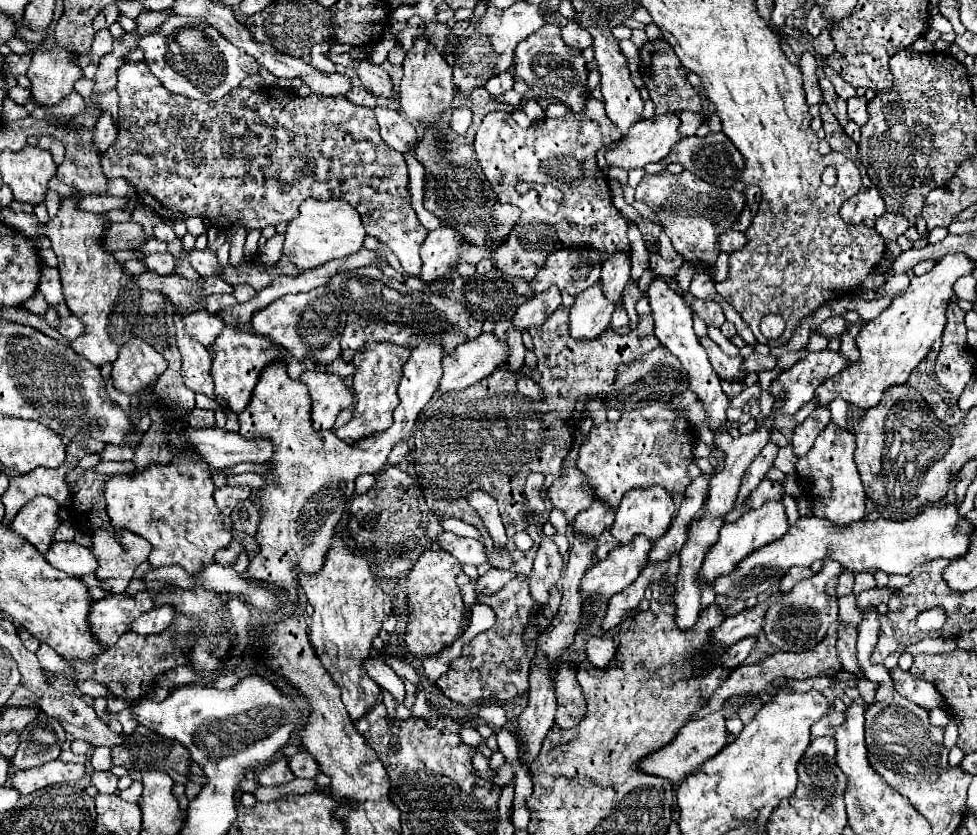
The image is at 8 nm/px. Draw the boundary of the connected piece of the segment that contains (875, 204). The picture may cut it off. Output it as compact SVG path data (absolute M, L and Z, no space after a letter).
M863 169L863 187L851 201L843 203L839 213L847 223L863 223L865 219L877 221L887 213L885 201L881 201L877 187L871 183L871 179L865 179L865 169Z

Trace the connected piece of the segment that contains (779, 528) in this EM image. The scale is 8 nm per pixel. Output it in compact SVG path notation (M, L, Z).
M767 501L759 509L751 509L751 511L743 513L735 523L723 525L719 541L709 549L701 569L697 573L697 583L699 583L701 595L703 595L702 608L711 607L715 601L715 593L711 589L711 581L715 581L715 577L719 577L723 573L731 573L731 569L735 569L735 565L743 557L747 557L749 553L753 553L755 549L759 549L763 545L769 545L771 541L777 541L779 537L783 537L783 533L787 533L787 529L789 529L789 519L785 513L785 505L781 501Z

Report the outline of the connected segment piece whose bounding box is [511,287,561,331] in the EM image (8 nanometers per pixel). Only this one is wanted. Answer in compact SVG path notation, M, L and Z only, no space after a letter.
M551 287L547 293L529 297L529 301L519 307L517 315L513 315L513 319L511 319L513 327L519 331L527 331L531 327L541 327L559 305L561 305L561 293L555 287Z

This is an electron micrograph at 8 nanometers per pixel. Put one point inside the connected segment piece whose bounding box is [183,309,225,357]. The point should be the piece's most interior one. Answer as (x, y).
(202, 326)

